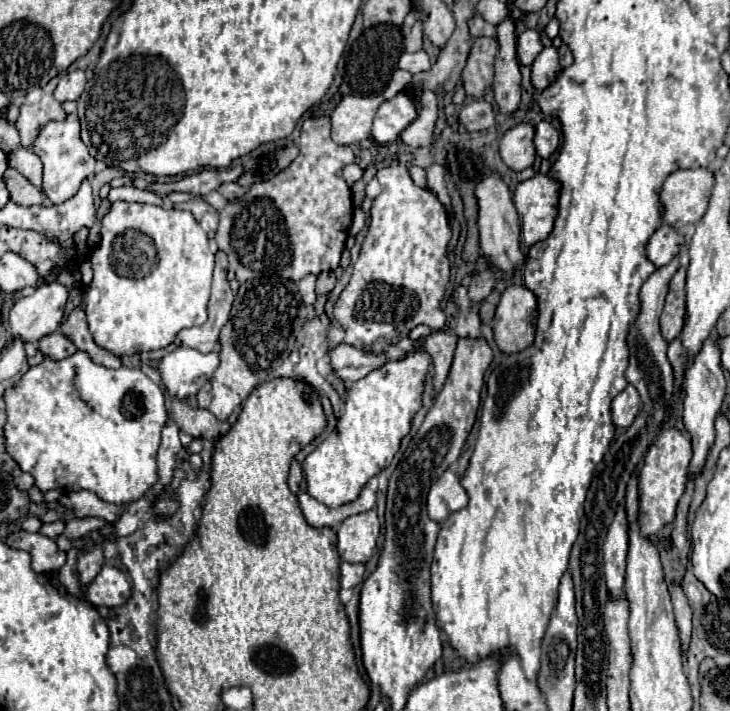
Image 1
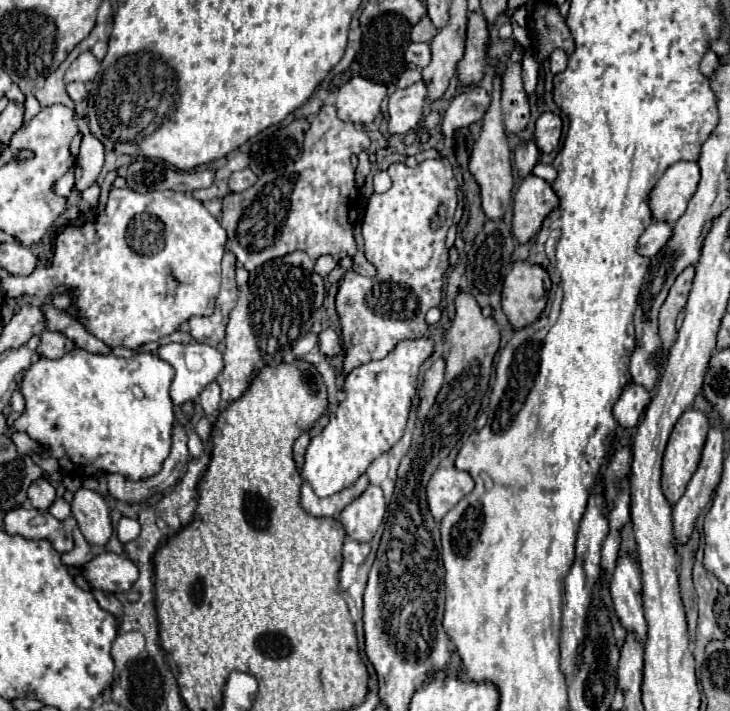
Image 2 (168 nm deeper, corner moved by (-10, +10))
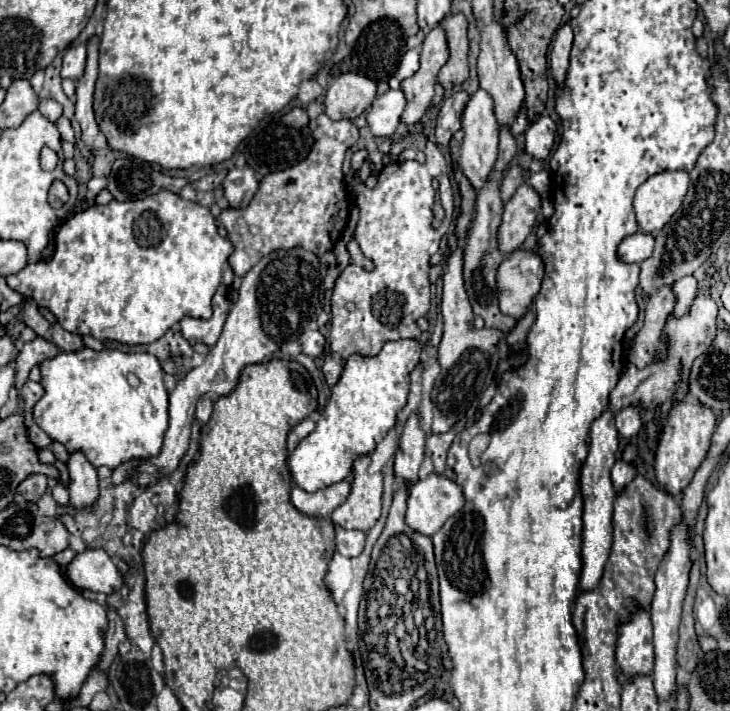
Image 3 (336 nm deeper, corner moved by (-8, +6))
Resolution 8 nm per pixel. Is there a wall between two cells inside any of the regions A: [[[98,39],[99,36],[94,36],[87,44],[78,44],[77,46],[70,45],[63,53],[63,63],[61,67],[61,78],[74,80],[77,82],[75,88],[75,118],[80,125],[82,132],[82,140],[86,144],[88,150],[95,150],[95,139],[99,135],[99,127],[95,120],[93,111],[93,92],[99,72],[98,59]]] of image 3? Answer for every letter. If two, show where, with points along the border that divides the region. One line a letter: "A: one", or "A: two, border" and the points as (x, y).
A: two, border (86, 44), (85, 69), (77, 83)

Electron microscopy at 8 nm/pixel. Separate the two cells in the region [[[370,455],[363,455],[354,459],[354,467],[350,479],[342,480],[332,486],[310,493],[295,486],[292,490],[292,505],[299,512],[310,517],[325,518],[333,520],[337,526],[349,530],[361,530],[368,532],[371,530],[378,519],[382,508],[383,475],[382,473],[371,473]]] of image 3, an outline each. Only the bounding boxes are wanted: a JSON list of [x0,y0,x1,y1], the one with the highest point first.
[[330,455,383,533],[292,479,351,519]]

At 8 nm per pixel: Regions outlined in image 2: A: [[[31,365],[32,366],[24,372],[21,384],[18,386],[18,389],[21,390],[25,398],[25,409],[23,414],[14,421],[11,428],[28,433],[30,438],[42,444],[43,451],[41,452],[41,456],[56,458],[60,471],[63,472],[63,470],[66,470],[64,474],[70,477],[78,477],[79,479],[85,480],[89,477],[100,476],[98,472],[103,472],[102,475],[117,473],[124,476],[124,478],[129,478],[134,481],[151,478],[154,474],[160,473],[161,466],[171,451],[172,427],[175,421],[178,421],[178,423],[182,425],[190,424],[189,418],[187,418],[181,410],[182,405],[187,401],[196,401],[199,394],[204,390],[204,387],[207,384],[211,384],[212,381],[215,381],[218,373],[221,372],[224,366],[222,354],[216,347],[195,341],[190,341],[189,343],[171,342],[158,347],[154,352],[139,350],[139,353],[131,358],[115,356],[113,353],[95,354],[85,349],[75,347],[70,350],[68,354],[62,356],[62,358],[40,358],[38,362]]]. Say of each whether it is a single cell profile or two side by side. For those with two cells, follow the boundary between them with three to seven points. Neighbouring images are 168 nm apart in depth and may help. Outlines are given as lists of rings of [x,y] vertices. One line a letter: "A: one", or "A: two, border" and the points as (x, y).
A: two, border (153, 352), (163, 359), (174, 372), (171, 377), (168, 393), (175, 420)

